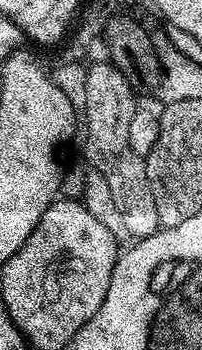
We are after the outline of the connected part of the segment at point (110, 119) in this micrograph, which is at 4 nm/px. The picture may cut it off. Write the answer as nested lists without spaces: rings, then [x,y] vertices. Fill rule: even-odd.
[[[109,61],[104,63],[93,63],[86,69],[86,82],[84,83],[84,116],[86,116],[86,138],[82,141],[82,153],[86,156],[89,168],[93,172],[104,175],[108,187],[112,187],[112,203],[120,211],[124,218],[124,227],[128,227],[130,237],[141,239],[157,233],[160,226],[156,215],[155,204],[152,201],[151,188],[148,185],[148,176],[145,171],[144,158],[132,151],[128,143],[128,125],[135,112],[140,108],[136,100],[134,88],[124,79],[124,75],[115,65]]]

